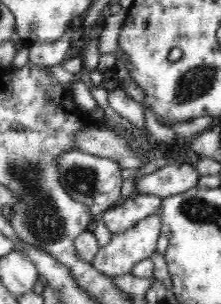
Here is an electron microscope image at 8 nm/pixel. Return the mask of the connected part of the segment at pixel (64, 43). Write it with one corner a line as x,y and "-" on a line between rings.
70,24
59,40
30,44
29,63
33,66
51,67
64,64
74,33
73,26

